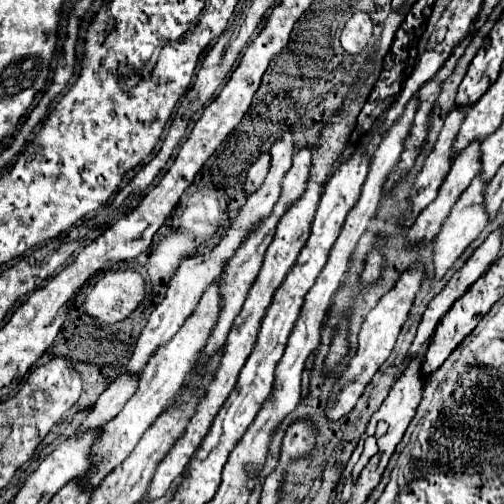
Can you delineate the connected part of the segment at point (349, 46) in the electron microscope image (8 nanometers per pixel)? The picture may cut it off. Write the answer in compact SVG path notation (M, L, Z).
M355 13L341 31L341 47L351 55L361 53L369 45L371 35L373 35L373 23L371 23L369 15Z

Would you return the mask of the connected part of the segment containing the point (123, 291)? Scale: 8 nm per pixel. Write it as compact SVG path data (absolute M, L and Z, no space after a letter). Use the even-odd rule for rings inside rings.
M111 269L89 289L79 309L99 325L115 325L139 307L143 295L145 281L137 271Z

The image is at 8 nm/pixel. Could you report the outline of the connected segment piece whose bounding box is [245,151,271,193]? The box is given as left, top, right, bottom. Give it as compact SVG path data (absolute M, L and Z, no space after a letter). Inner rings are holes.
M263 151L263 153L259 155L259 159L253 163L253 167L251 167L249 173L247 173L247 181L245 181L245 191L247 191L247 193L253 193L253 191L257 191L257 189L261 187L265 175L267 175L267 171L269 171L269 161L271 161L269 151Z

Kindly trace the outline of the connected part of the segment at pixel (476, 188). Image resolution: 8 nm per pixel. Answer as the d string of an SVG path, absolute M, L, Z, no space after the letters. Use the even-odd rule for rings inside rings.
M479 175L473 179L473 183L467 187L467 191L463 191L463 195L459 197L459 201L453 205L449 217L445 219L445 223L441 225L439 233L435 235L433 241L433 265L435 265L435 275L433 281L439 281L449 269L451 265L459 259L459 255L479 237L479 233L485 229L487 225L487 213L483 211L483 183L479 183Z

